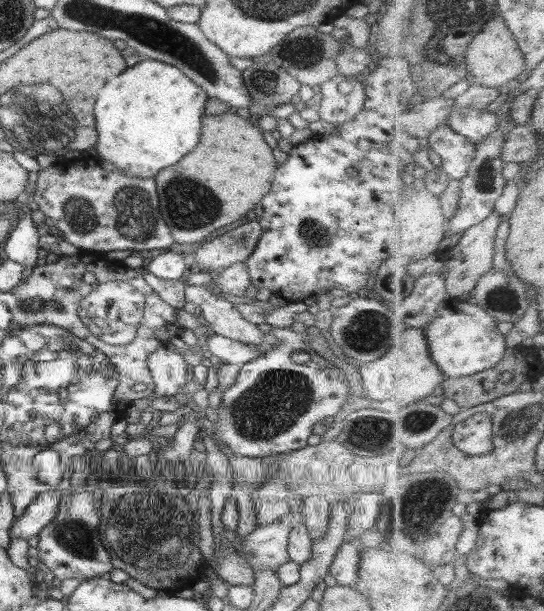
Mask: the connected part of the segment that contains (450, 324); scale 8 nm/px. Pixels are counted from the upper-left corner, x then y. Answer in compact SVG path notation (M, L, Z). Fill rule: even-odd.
M450 297L438 315L425 328L432 359L447 377L474 375L495 367L508 349L505 335L498 330L498 321L486 309L471 301Z

